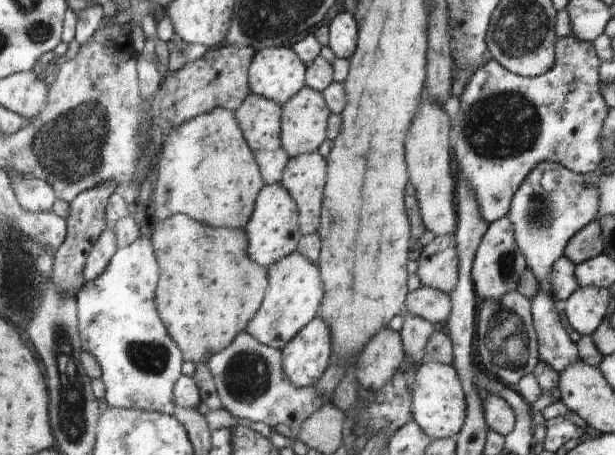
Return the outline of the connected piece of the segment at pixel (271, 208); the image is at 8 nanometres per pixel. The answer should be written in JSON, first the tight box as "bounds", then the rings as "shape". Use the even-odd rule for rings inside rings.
{"bounds":[244,183,303,268],"shape":[[[281,183],[263,186],[264,195],[260,195],[260,203],[255,203],[256,219],[250,219],[244,230],[250,240],[248,255],[252,255],[254,263],[266,268],[297,251],[298,239],[302,239],[303,235],[298,229],[298,207],[286,188]]]}

